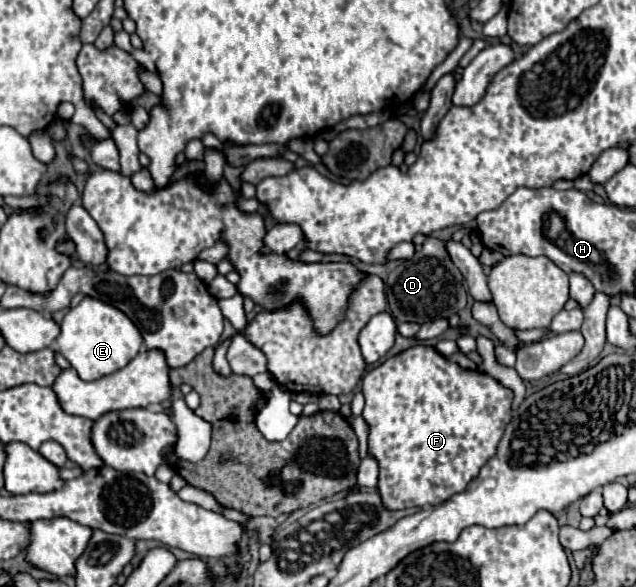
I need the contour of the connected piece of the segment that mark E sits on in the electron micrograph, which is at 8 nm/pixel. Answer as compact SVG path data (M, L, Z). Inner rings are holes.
M86 296L76 308L70 308L60 324L60 336L54 348L76 368L82 380L98 380L124 368L142 348L142 336L134 322L118 308Z

